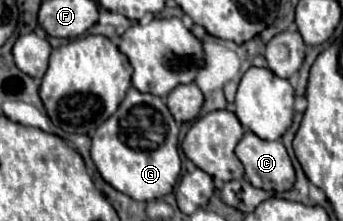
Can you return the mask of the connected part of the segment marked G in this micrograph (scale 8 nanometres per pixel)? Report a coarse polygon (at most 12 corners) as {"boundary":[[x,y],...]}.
{"boundary":[[131,87],[91,157],[135,201],[171,193],[179,127]]}

